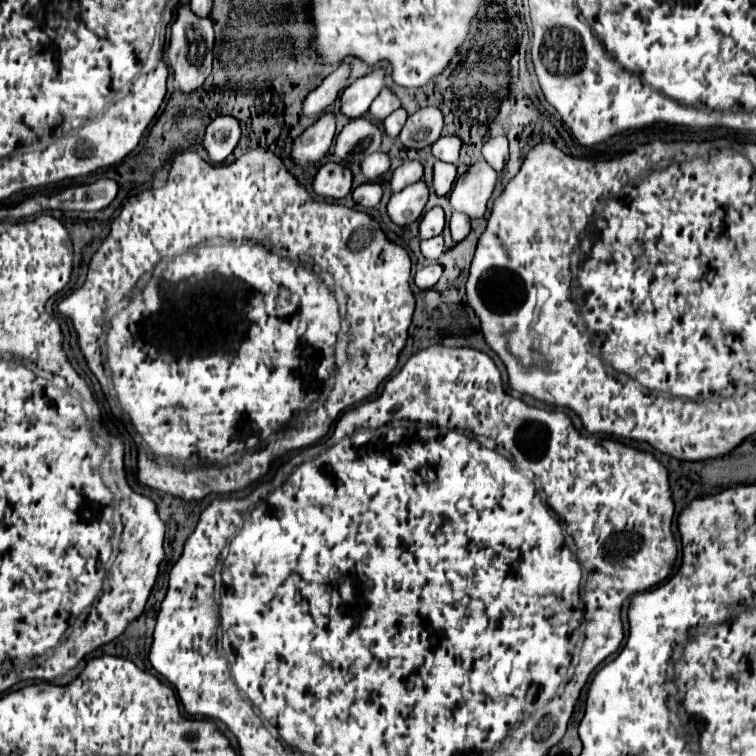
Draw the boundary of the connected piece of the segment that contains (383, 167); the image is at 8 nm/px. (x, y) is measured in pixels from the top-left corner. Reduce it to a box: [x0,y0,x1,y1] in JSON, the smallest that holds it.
[361,152,391,180]

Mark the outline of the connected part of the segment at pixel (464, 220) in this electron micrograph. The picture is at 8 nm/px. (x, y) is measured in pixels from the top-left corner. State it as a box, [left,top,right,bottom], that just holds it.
[449,212,471,242]

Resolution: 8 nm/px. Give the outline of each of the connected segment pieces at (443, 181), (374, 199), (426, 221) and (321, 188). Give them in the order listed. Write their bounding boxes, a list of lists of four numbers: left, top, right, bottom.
[[433,162,457,196],[353,182,383,208],[419,206,445,238],[313,162,353,200]]

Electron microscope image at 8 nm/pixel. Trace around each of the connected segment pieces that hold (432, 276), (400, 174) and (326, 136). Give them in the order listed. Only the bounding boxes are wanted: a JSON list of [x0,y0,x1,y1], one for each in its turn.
[[415,264,441,288],[391,160,423,192],[291,112,335,166]]

